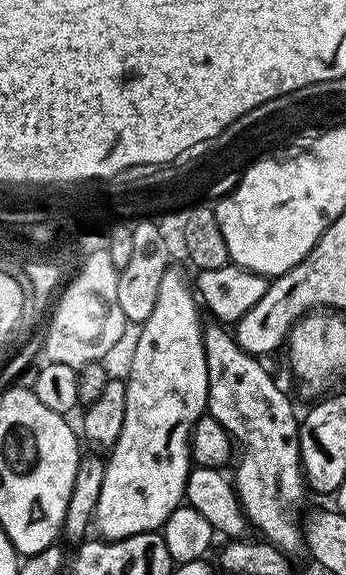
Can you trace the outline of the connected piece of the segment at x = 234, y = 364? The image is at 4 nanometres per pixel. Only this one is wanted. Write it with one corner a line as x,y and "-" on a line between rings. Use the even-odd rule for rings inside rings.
217,322
206,323
203,350
209,383
207,412
228,430
239,449
235,460
235,487
246,521
252,527
254,524
268,543
286,554
293,554
303,544
303,524
299,516
297,520
297,511
307,493
305,470
301,467
298,413
293,413
292,402
261,365
264,363
250,352
244,352
228,327

